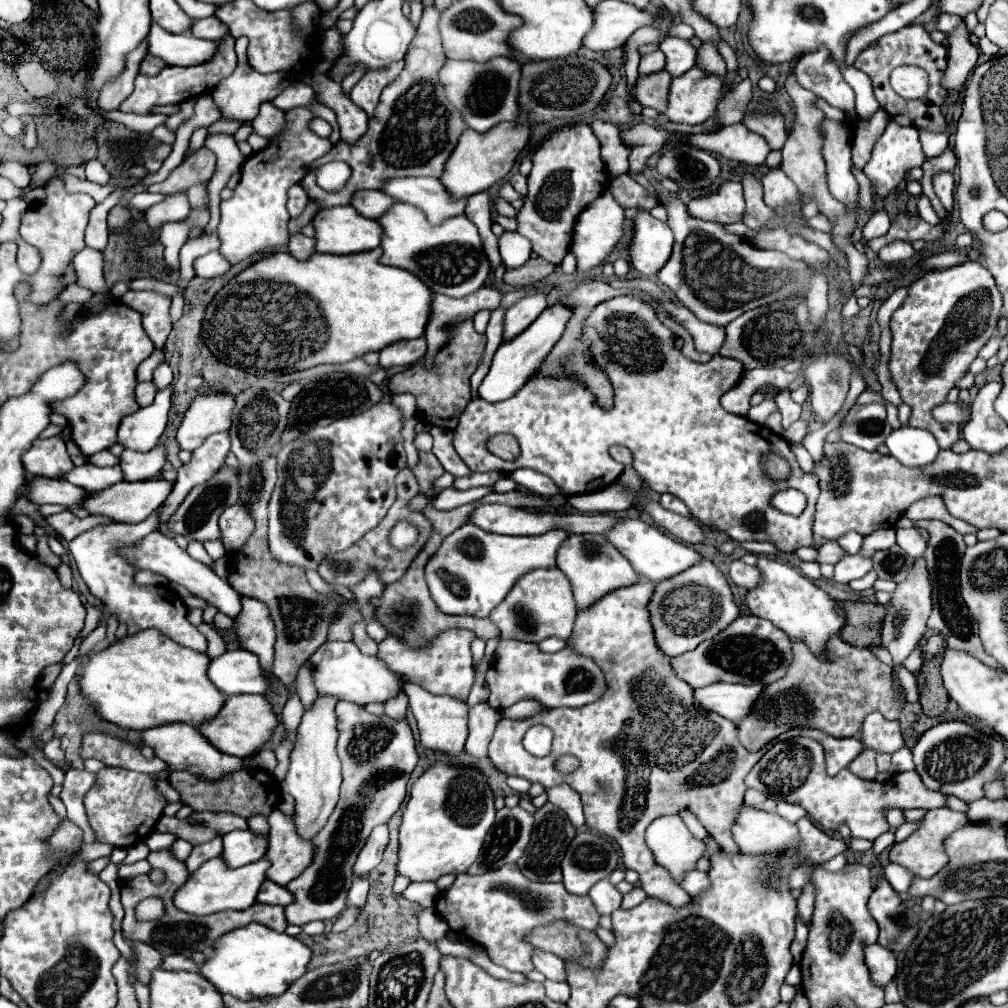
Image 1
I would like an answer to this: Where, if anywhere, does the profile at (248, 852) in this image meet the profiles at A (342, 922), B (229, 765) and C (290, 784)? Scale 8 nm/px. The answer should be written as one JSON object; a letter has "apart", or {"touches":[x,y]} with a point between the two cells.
{"A":"apart","B":"apart","C":"apart"}

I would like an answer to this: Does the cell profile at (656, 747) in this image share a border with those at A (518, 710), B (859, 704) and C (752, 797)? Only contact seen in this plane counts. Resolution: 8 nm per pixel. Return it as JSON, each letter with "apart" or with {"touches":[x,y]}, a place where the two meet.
{"A":{"touches":[521,717]},"B":{"touches":[739,741]},"C":{"touches":[743,797]}}

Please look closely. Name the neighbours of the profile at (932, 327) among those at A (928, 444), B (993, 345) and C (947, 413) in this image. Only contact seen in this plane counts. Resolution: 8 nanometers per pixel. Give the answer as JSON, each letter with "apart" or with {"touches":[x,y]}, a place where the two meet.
{"A":{"touches":[929,432]},"B":{"touches":[984,344]},"C":{"touches":[940,420]}}

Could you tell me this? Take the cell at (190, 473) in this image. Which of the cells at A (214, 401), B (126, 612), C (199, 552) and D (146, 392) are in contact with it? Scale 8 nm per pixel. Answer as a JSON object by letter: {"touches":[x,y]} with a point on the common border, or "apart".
{"A":{"touches":[207,437]},"B":{"touches":[159,516]},"C":"apart","D":"apart"}

